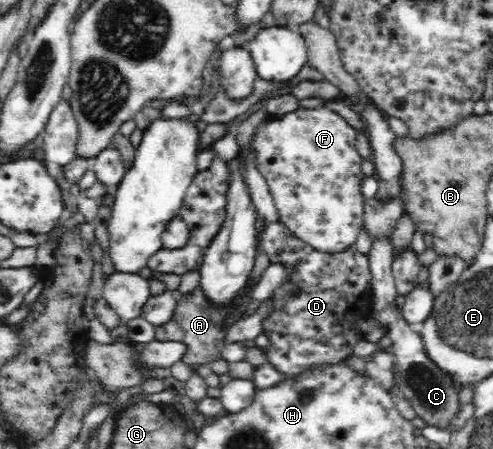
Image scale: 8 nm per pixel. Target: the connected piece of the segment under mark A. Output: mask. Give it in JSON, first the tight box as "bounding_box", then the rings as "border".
{"bounding_box":[156,289,237,369],"border":[[[195,289],[189,297],[181,299],[172,314],[171,321],[156,327],[157,341],[181,342],[185,345],[185,354],[182,361],[195,369],[198,365],[210,364],[221,358],[222,349],[225,347],[225,317],[237,311],[237,303],[233,301],[231,307],[215,306],[209,302],[201,289]]]}

